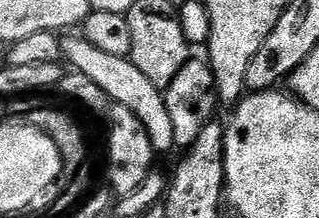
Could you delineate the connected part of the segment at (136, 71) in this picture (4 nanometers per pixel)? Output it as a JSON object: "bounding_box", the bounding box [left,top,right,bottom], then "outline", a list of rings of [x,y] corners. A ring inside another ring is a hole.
{"bounding_box":[62,36,175,154],"outline":[[[66,36],[62,38],[62,58],[67,63],[71,62],[73,69],[93,80],[97,87],[102,88],[108,94],[114,104],[128,108],[144,124],[144,132],[148,132],[148,140],[152,148],[159,154],[166,154],[175,149],[174,137],[172,136],[172,119],[168,117],[168,104],[166,95],[136,64],[129,58],[111,56],[96,48],[86,38],[81,36]]]}

